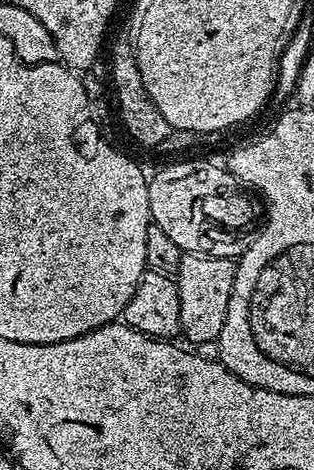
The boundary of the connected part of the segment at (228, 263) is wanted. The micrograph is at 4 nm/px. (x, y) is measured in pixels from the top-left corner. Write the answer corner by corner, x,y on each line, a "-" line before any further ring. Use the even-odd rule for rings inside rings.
183,254
176,282
180,289
180,335
187,339
187,344
218,342
220,329
224,329
224,317
228,313
228,301
232,297
237,268
238,264
234,259

